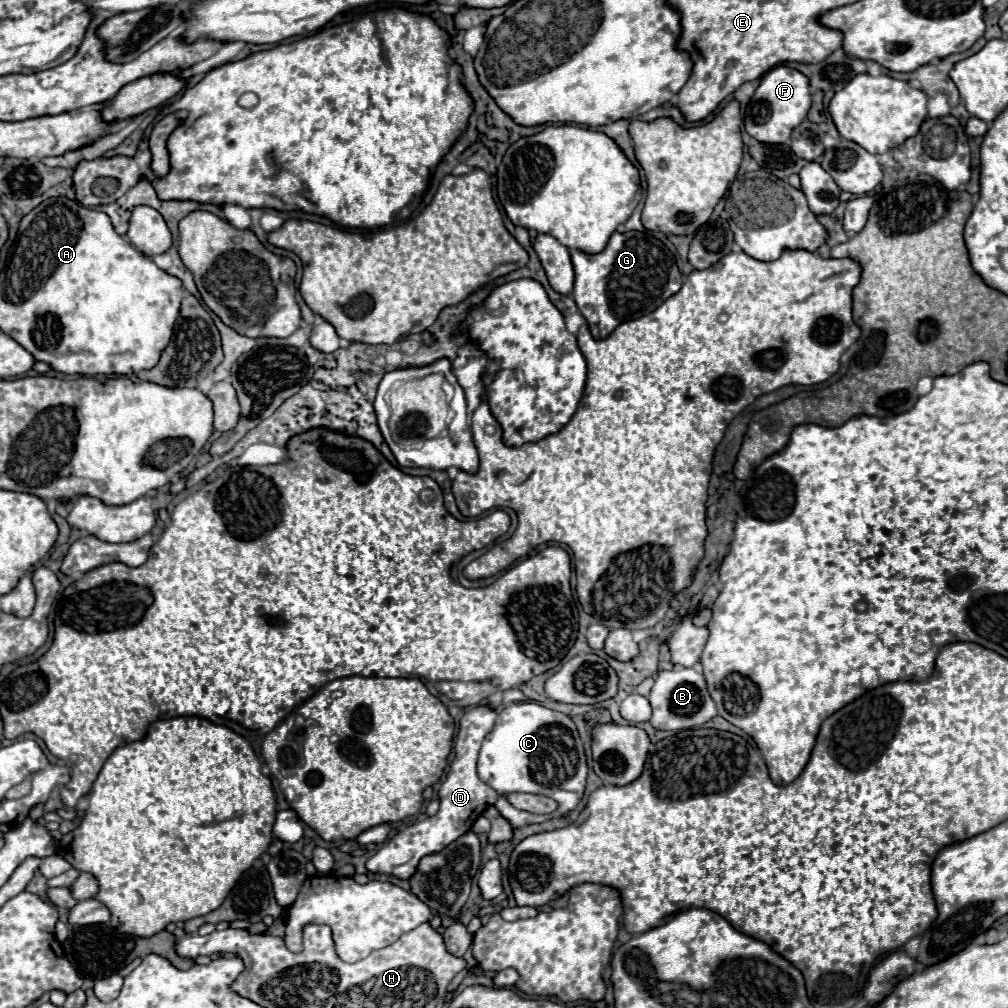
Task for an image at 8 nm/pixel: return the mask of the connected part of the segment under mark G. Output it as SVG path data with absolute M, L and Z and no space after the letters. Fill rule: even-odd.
M616 231L604 251L590 255L570 249L570 255L576 273L572 297L594 339L608 337L620 323L654 311L682 287L682 273L678 271L674 255L648 231Z

